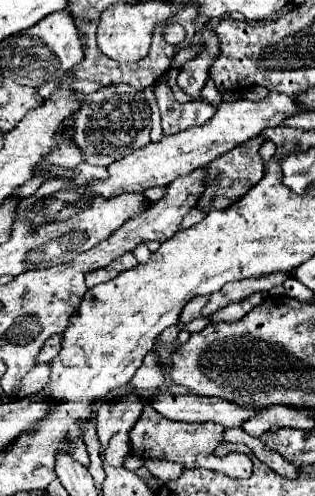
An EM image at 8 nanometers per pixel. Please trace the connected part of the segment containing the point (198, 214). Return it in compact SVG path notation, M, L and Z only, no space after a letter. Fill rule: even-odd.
M194 205L194 207L190 209L189 213L184 217L184 223L181 223L180 230L187 229L196 225L196 223L200 223L204 217L206 217L206 215L204 215L202 211L198 211L198 207Z

